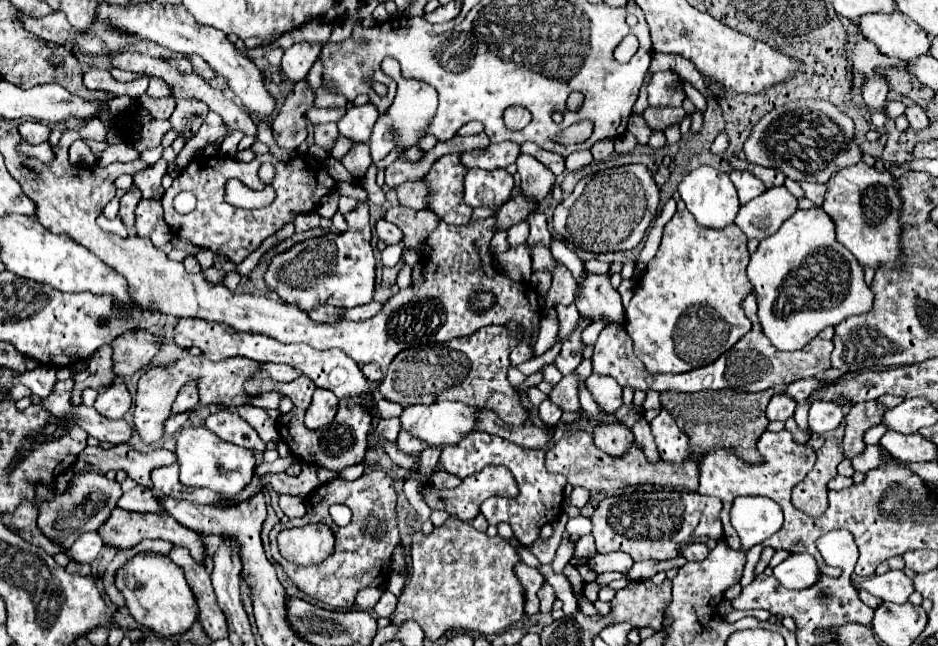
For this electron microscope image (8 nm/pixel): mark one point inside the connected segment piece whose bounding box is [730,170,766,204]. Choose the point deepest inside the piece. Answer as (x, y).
(748, 186)

